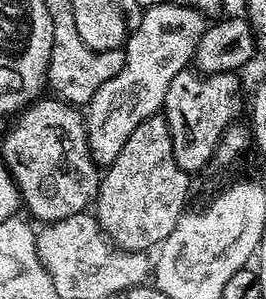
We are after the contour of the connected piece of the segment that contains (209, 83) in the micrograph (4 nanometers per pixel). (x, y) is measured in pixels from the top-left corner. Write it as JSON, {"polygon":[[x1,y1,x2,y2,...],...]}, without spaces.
{"polygon":[[187,67,168,83,168,95,164,95,161,112,170,128,176,163,187,175,195,175,214,161,224,131,239,120,238,112,244,109,244,93,242,97,238,76,237,72,199,73]]}

